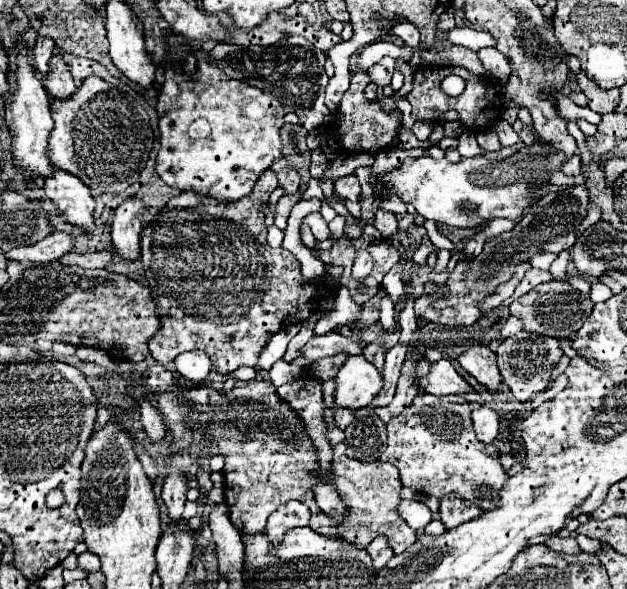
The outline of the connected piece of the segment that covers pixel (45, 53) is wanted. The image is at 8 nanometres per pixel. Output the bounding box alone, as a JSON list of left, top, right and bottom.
[33,36,55,74]

